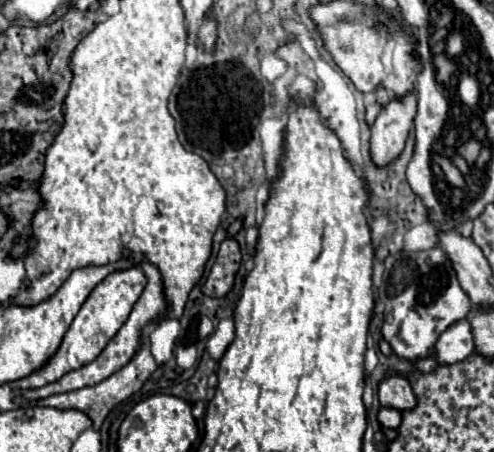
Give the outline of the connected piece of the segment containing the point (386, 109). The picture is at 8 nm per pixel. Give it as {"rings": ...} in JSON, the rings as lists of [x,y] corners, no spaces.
{"rings":[[[410,91],[402,97],[392,97],[390,103],[382,107],[372,125],[370,139],[370,153],[376,165],[386,165],[400,155],[400,151],[404,149],[404,141],[410,133],[416,109],[416,91]]]}

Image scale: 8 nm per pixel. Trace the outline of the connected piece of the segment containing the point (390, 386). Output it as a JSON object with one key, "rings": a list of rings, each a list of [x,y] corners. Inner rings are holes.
{"rings":[[[396,375],[396,377],[388,377],[380,383],[382,387],[382,395],[378,391],[378,397],[380,397],[380,405],[382,407],[388,407],[388,409],[398,409],[400,413],[402,411],[408,411],[408,409],[414,409],[416,407],[416,395],[408,383],[408,379]]]}

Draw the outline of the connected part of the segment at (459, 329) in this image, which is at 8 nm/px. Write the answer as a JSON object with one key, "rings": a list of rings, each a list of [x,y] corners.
{"rings":[[[468,319],[454,323],[454,327],[446,329],[436,343],[436,359],[440,363],[460,363],[474,353],[474,335]]]}

